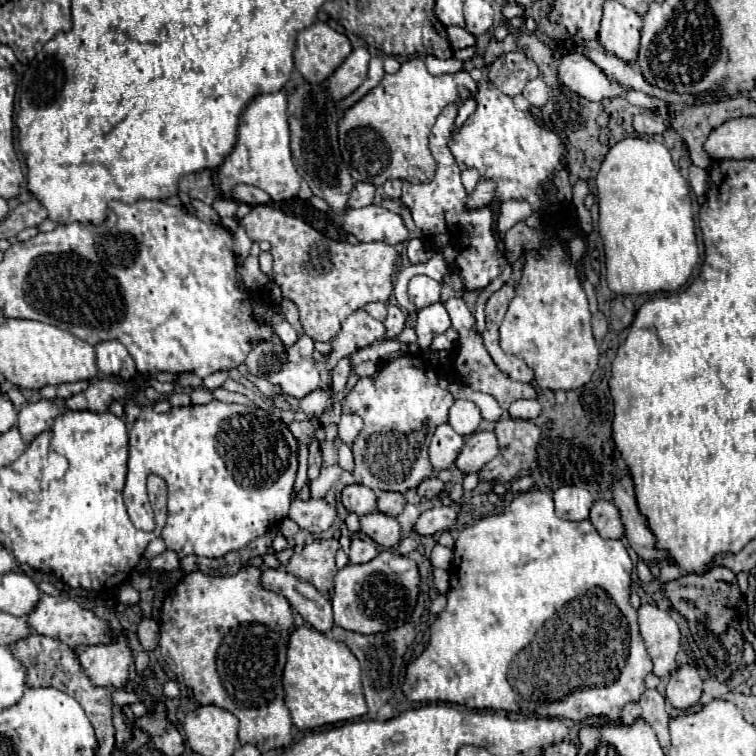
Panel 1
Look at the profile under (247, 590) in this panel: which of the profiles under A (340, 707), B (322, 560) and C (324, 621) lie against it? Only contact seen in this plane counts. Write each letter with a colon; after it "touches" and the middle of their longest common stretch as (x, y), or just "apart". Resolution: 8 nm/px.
A: touches (282, 681)
B: apart
C: touches (276, 592)

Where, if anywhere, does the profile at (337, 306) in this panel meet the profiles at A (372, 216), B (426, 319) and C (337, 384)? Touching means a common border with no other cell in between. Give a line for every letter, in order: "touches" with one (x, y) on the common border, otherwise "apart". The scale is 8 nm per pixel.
A: touches (378, 240)
B: apart
C: apart

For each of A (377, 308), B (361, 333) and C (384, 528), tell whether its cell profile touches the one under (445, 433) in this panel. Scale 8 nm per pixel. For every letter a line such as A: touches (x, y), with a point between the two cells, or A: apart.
A: apart
B: apart
C: apart

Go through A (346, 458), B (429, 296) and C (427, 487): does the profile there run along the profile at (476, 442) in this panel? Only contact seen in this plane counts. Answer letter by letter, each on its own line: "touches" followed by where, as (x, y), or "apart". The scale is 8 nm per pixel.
A: apart
B: apart
C: apart

